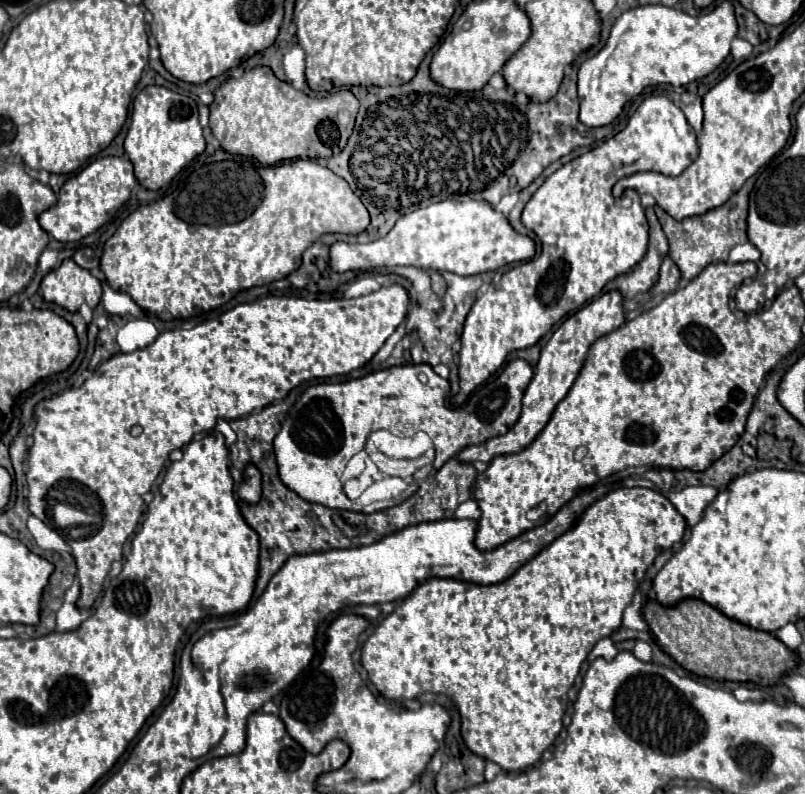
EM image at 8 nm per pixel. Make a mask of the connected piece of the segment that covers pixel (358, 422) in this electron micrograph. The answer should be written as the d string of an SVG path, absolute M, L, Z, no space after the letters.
M510 361L498 377L480 385L478 411L468 411L467 407L446 406L444 399L448 395L448 381L436 375L426 363L374 371L362 379L346 383L310 385L288 411L288 417L284 419L282 429L274 439L280 479L304 501L330 509L376 513L386 507L394 507L396 501L380 501L362 507L346 497L340 483L340 475L346 463L352 455L364 449L364 443L372 431L388 429L394 435L414 435L418 431L428 433L436 447L434 469L440 469L464 447L484 443L496 435L504 435L518 421L522 395L532 375L534 371L528 361Z

